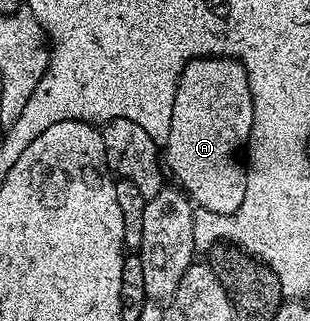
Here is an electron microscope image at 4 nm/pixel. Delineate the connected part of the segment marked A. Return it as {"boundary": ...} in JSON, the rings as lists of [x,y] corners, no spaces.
{"boundary":[[[193,58],[178,77],[164,162],[179,182],[175,183],[201,209],[234,214],[240,208],[246,187],[243,154],[251,132],[252,92],[241,62],[236,58]]]}

